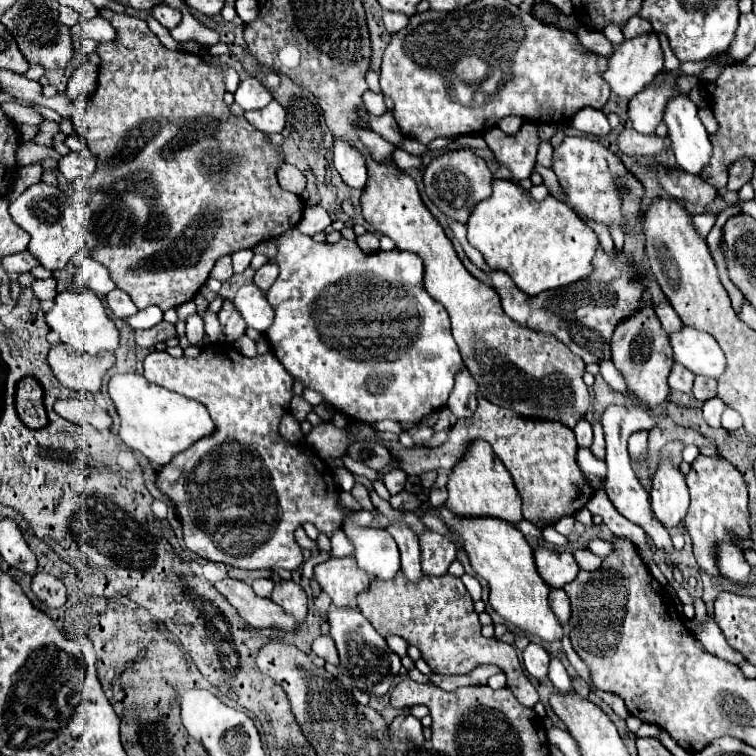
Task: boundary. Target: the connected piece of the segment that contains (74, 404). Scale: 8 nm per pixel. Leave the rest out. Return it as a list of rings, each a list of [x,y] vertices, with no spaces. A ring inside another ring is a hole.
[[[59,399],[55,403],[57,415],[61,415],[67,421],[73,421],[77,425],[93,425],[99,431],[105,431],[111,427],[109,413],[99,407],[95,401],[89,399]]]

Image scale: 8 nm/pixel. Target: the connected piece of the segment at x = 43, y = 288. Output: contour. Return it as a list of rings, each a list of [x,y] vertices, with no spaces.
[[[37,279],[33,285],[31,285],[33,293],[37,299],[55,299],[57,291],[55,291],[55,279]]]

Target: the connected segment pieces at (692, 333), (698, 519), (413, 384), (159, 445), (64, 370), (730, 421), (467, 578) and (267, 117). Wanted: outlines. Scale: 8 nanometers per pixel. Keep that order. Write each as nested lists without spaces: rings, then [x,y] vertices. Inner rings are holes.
[[[681,327],[681,331],[669,333],[669,345],[673,347],[673,361],[681,363],[685,369],[693,371],[695,375],[703,375],[703,377],[719,377],[725,369],[725,355],[719,347],[719,343],[705,331],[697,331],[695,327]]]
[[[699,455],[691,463],[691,471],[687,473],[687,487],[691,493],[691,505],[683,523],[691,535],[693,553],[699,567],[709,577],[717,577],[717,549],[721,547],[721,543],[735,545],[737,539],[733,539],[733,535],[737,535],[739,539],[749,539],[751,527],[747,511],[747,487],[741,473],[727,459],[705,455]]]
[[[291,229],[285,235],[277,237],[275,245],[277,245],[275,263],[279,265],[281,271],[279,271],[279,277],[273,283],[273,287],[267,291],[267,301],[271,303],[271,307],[275,311],[275,321],[265,331],[265,339],[269,341],[273,353],[277,355],[277,359],[281,361],[285,371],[289,371],[289,375],[297,383],[301,383],[305,389],[313,389],[313,391],[321,393],[327,405],[331,405],[335,411],[339,411],[339,413],[347,415],[349,419],[353,419],[357,423],[363,423],[363,425],[375,425],[375,423],[381,423],[385,419],[397,421],[401,425],[415,425],[425,415],[429,415],[431,411],[437,411],[437,409],[445,407],[447,397],[449,397],[449,393],[453,389],[453,383],[455,383],[455,375],[463,367],[463,359],[461,359],[457,343],[451,335],[449,315],[447,315],[445,307],[441,303],[437,303],[433,297],[429,297],[425,287],[423,287],[423,261],[415,253],[393,249],[393,251],[387,251],[387,253],[377,251],[377,253],[367,255],[359,249],[359,245],[355,241],[341,239],[335,245],[317,243],[309,235],[299,233],[297,229]]]
[[[137,373],[113,375],[109,379],[109,395],[121,419],[119,437],[125,441],[127,447],[139,451],[157,465],[169,463],[173,455],[185,451],[201,437],[211,435],[215,431],[215,425],[201,403],[181,397],[179,393],[173,393],[159,385],[153,385],[143,375]],[[173,403],[177,403],[177,407],[173,407]]]
[[[57,343],[51,345],[47,363],[57,377],[57,381],[75,391],[95,393],[101,387],[103,375],[113,367],[115,357],[113,353],[75,353],[69,345]]]
[[[727,407],[725,413],[723,413],[723,417],[721,417],[721,427],[725,431],[737,431],[737,429],[741,429],[741,425],[743,425],[741,415],[737,411],[733,411],[733,409]]]
[[[463,575],[461,577],[461,581],[463,581],[463,585],[467,587],[467,591],[471,593],[471,597],[473,597],[473,601],[477,601],[477,599],[481,599],[481,585],[479,585],[479,581],[475,579],[475,577],[471,577],[471,575]]]
[[[273,99],[263,109],[247,111],[245,119],[263,133],[281,133],[285,127],[285,109]]]

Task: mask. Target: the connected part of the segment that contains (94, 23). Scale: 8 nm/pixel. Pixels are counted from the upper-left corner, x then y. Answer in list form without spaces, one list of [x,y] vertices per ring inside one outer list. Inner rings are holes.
[[[97,15],[97,17],[93,17],[93,19],[89,19],[89,21],[83,23],[83,35],[85,37],[91,37],[91,39],[95,39],[99,43],[103,43],[103,41],[109,43],[109,41],[115,41],[117,39],[117,31],[101,15]]]

